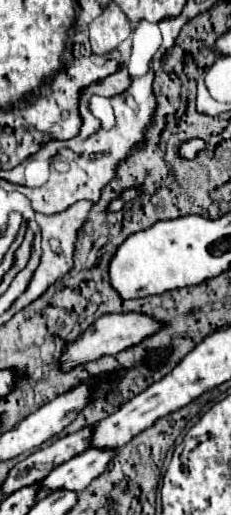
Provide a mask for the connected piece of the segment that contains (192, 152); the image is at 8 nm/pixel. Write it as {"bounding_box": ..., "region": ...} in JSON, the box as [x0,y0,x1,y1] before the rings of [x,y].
{"bounding_box":[178,139,206,159],"region":[[[190,139],[190,141],[182,143],[182,147],[178,149],[178,155],[182,159],[194,159],[204,147],[206,147],[206,143],[202,139]]]}

